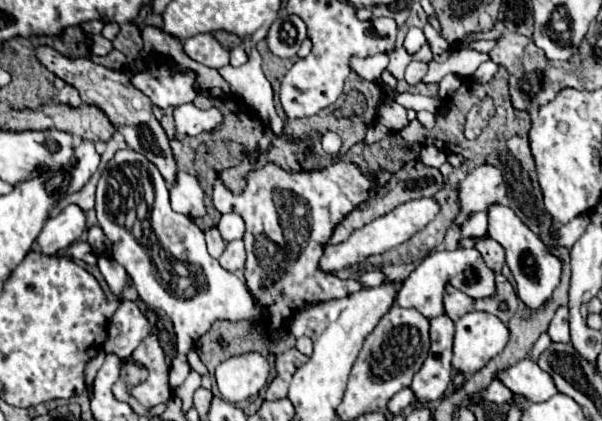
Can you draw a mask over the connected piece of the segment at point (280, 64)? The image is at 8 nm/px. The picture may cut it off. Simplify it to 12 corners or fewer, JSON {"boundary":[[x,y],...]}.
{"boundary":[[266,41],[256,45],[264,55],[266,79],[272,87],[280,87],[286,71],[298,57],[280,59],[266,49]]}

